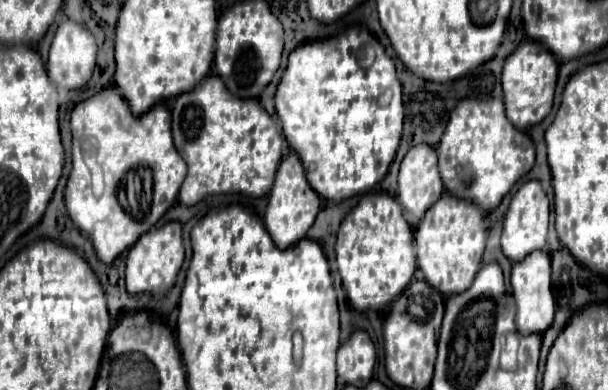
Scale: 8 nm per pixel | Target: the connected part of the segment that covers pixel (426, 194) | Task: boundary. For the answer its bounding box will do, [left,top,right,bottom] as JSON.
[398,145,444,219]

